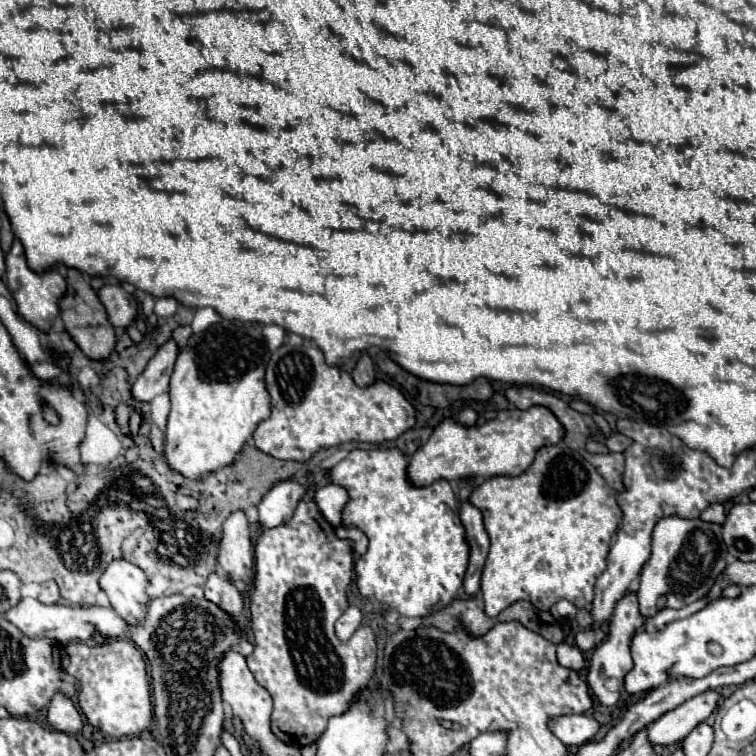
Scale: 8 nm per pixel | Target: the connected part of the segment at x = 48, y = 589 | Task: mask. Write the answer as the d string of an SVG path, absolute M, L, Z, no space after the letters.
M46 581L42 585L42 593L38 595L38 601L46 603L46 605L54 605L60 601L60 593L58 593L58 585L56 581Z

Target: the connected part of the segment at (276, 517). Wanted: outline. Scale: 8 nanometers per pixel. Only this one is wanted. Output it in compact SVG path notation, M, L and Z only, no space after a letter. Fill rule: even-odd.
M296 479L282 481L274 485L258 503L258 521L262 527L272 529L282 523L288 523L296 511L298 501L302 499L306 487L300 485Z

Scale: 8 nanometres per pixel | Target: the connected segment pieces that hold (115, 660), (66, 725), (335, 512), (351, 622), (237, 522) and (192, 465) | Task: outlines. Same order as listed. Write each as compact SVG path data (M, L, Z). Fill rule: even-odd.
M126 639L88 647L84 643L68 645L70 665L66 673L80 683L78 705L88 723L112 737L132 737L146 731L152 723L152 701L146 665L140 649Z
M60 691L54 695L54 699L48 707L46 719L56 731L62 731L62 733L80 733L84 727L82 717L76 711L74 703L70 701L70 697L62 695Z
M332 483L316 489L316 493L314 493L314 503L318 505L322 517L324 517L334 529L340 527L340 513L342 513L342 509L344 509L346 501L348 501L346 491L344 491L342 487L338 487L338 485L332 485Z
M348 607L344 613L342 613L342 617L336 621L336 637L340 639L340 641L346 641L346 639L350 639L352 635L354 635L354 631L360 627L360 621L362 621L362 613L360 613L360 609L356 609L356 607Z
M234 511L222 525L222 539L218 547L218 563L232 581L244 579L246 583L252 581L252 567L254 567L254 553L250 543L248 519L244 511Z
M220 321L200 335L192 335L188 345L178 353L174 373L170 377L170 415L166 425L164 457L172 471L188 479L202 479L220 467L232 465L258 423L270 417L270 395L264 383L264 369L270 359L266 341L252 323Z

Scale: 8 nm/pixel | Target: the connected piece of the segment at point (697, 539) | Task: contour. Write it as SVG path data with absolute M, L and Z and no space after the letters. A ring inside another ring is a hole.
M678 515L664 517L656 523L652 535L652 555L640 573L638 603L644 617L654 617L664 607L686 607L714 585L726 567L726 545L720 525L702 519L682 519Z

